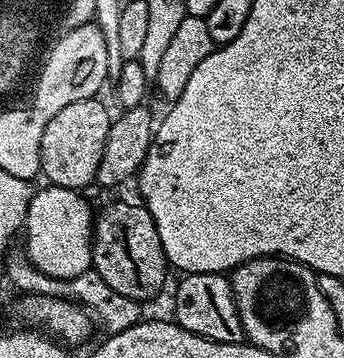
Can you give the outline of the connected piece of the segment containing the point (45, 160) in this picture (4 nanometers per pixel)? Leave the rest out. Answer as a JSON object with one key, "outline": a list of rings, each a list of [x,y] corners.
{"outline":[[[93,98],[70,103],[52,118],[44,129],[40,143],[41,175],[51,184],[61,188],[86,190],[98,178],[100,158],[104,158],[104,142],[112,123],[112,115],[101,104],[101,99]]]}

